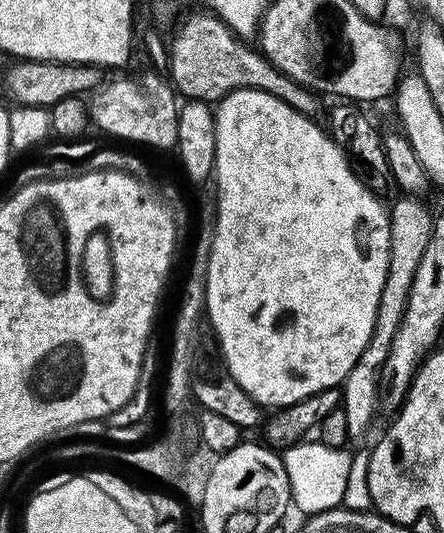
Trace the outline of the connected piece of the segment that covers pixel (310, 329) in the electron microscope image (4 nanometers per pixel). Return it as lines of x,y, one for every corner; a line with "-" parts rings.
234,90
225,95
224,98
214,106
214,117
216,120
216,160
214,163
214,182
216,178
216,231
214,232
213,251
208,257
208,279
206,280
206,307
207,321
212,321
212,326
216,329
216,334
220,337
220,350
222,361
228,365
228,371
242,384
242,388
251,396
255,402
260,403
264,408
279,408
281,406
293,406
295,402
300,402
303,398
314,396
323,390
331,390
339,387
343,383
345,376
354,368
358,356
362,356
362,348
370,340
370,332
374,332
374,316
378,316
378,300
382,300
382,284
386,284
386,268
390,264
390,220
388,219
390,210
387,205
383,206
381,195
370,189
364,184
357,171
350,165
350,158
347,153
326,133
323,134
311,117
300,114
291,107
290,104
283,102
278,96
262,90

